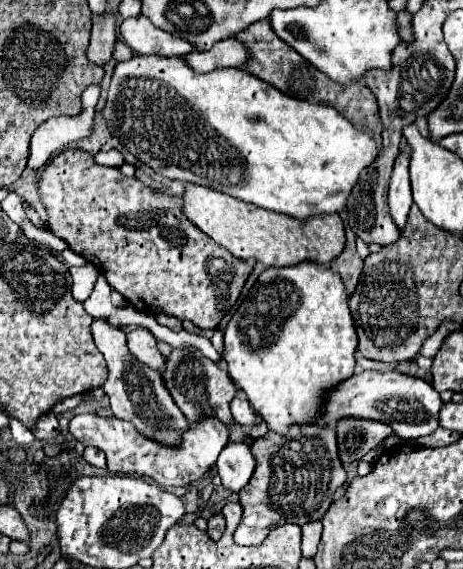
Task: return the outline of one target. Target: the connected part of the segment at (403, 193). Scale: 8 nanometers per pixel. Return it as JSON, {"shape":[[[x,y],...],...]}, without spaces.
{"shape":[[[404,144],[400,148],[400,154],[396,158],[392,178],[390,178],[390,190],[388,190],[388,204],[390,214],[398,228],[404,228],[408,220],[408,212],[412,206],[412,192],[410,192],[410,174],[408,174],[408,162],[410,162],[410,146]]]}

